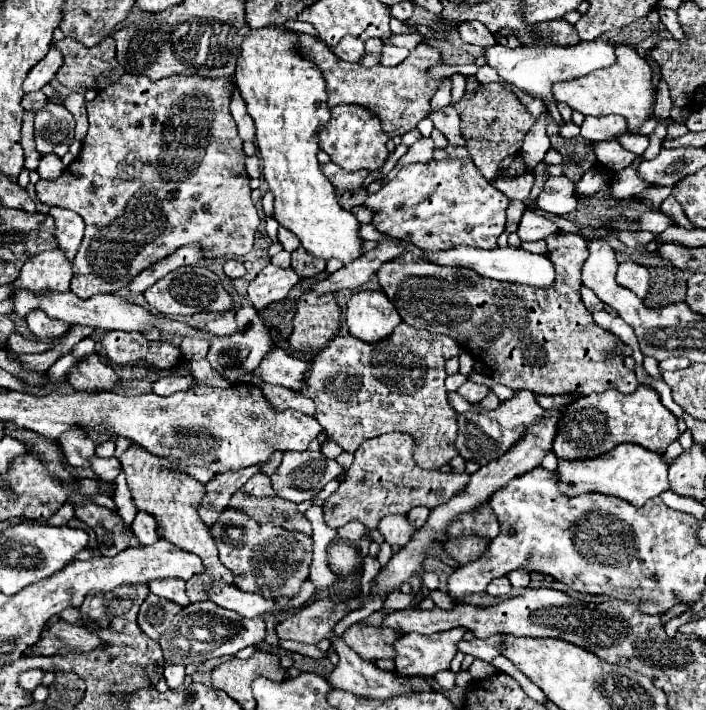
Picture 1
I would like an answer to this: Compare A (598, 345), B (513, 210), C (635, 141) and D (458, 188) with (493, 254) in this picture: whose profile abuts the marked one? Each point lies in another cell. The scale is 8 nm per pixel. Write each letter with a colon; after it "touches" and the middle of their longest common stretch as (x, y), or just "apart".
A: touches (500, 279)
B: apart
C: apart
D: touches (460, 246)

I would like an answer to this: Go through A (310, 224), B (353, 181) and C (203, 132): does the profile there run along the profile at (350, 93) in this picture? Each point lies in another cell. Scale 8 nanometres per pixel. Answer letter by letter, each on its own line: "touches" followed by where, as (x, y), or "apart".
A: touches (317, 67)
B: apart
C: apart

